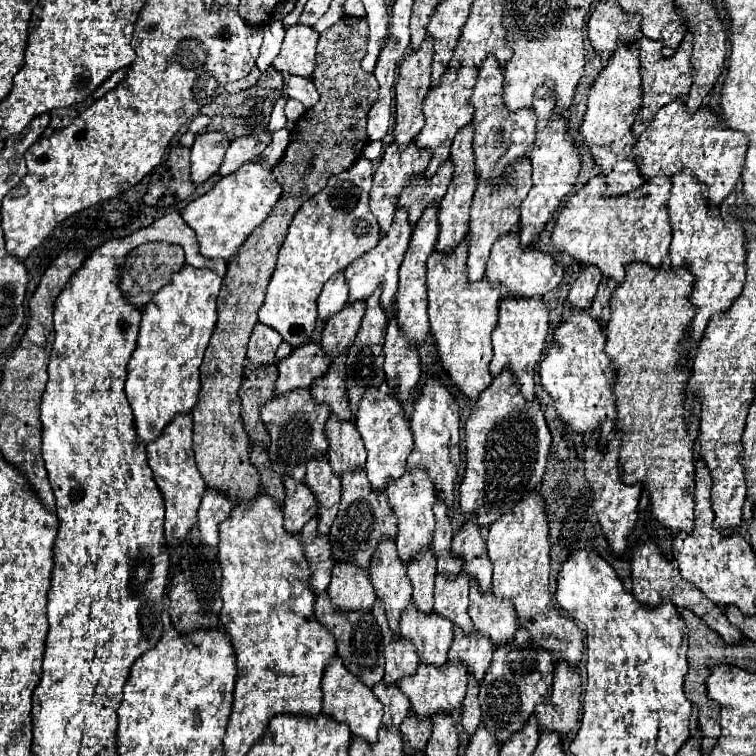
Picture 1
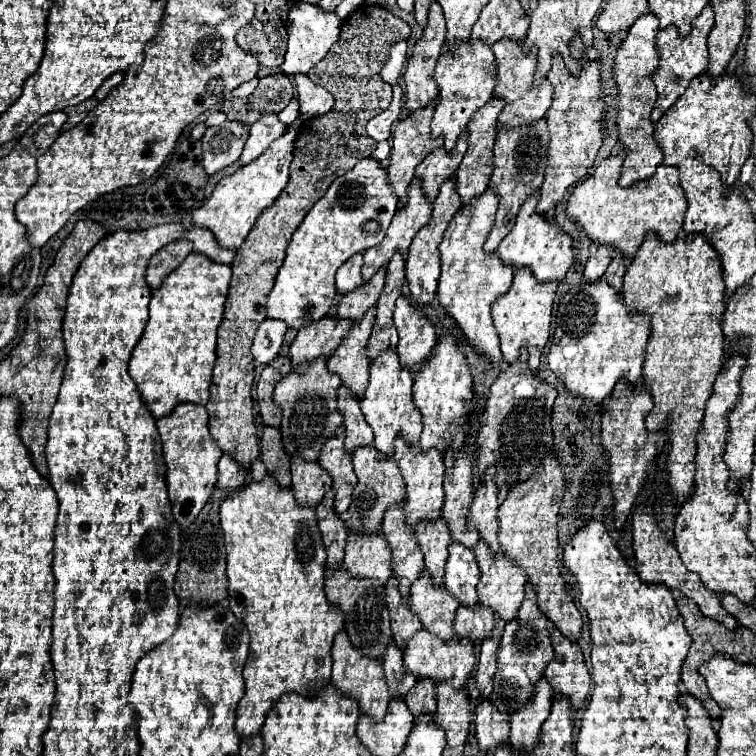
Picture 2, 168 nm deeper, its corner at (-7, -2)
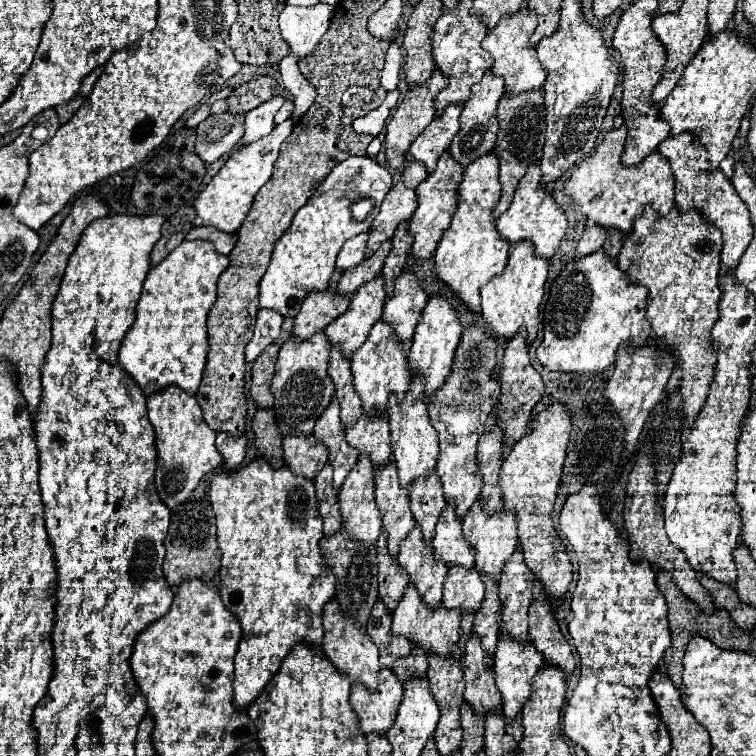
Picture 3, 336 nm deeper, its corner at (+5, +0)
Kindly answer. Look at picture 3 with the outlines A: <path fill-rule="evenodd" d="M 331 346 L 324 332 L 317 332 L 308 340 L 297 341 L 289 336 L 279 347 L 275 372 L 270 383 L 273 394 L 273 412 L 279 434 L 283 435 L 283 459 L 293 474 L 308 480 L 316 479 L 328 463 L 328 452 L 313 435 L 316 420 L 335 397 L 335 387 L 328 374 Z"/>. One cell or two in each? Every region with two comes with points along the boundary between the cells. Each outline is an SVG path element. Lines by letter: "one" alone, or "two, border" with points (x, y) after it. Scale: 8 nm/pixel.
A: two, border (312, 435), (297, 436), (288, 434), (283, 437)

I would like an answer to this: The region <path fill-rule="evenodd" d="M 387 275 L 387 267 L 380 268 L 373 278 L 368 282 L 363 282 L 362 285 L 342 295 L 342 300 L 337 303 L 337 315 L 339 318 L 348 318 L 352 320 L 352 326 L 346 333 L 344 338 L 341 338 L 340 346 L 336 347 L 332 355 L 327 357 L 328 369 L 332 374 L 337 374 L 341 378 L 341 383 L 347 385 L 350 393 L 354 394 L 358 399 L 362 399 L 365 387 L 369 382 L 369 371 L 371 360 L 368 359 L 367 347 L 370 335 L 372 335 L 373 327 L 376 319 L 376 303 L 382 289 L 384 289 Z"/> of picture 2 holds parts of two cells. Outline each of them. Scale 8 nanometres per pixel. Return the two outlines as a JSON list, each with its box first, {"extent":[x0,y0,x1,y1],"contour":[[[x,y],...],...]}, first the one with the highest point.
[{"extent":[337,267,387,323],"contour":[[[387,267],[380,268],[368,282],[342,295],[342,300],[337,303],[337,315],[339,318],[348,318],[352,323],[362,319],[365,312],[376,307],[382,289],[384,289],[387,275]]]},{"extent":[327,310,377,399],"contour":[[[367,310],[358,322],[352,323],[350,330],[341,338],[340,346],[327,357],[328,369],[341,378],[350,393],[362,399],[369,382],[371,360],[368,359],[367,347],[372,335],[377,310]]]}]

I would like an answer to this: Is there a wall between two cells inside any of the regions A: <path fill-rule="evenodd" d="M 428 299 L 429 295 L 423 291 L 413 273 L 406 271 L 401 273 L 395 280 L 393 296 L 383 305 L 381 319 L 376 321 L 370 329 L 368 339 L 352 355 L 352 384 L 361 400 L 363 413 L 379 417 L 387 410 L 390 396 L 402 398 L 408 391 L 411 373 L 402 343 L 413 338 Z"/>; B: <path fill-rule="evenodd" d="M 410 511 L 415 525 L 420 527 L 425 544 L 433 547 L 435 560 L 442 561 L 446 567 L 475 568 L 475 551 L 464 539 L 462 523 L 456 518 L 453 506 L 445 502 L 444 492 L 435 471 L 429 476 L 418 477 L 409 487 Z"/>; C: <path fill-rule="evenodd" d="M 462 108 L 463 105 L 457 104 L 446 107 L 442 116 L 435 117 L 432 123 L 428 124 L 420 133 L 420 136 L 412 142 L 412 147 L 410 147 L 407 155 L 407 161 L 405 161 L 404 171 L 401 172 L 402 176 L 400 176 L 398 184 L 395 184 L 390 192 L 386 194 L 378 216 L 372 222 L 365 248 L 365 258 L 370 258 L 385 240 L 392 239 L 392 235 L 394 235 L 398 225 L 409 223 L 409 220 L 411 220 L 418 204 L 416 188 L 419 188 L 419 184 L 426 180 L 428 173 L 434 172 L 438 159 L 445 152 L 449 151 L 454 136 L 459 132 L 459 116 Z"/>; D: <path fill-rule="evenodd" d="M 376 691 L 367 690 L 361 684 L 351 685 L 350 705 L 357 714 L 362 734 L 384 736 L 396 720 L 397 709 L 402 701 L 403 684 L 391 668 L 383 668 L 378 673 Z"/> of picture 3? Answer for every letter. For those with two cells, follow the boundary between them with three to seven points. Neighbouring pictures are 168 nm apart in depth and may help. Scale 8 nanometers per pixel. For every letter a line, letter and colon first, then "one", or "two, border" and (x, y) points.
A: two, border (380, 319), (393, 327), (393, 331), (401, 343)
B: two, border (447, 505), (439, 513), (431, 545)
C: two, border (408, 154), (419, 163), (429, 172)
D: one

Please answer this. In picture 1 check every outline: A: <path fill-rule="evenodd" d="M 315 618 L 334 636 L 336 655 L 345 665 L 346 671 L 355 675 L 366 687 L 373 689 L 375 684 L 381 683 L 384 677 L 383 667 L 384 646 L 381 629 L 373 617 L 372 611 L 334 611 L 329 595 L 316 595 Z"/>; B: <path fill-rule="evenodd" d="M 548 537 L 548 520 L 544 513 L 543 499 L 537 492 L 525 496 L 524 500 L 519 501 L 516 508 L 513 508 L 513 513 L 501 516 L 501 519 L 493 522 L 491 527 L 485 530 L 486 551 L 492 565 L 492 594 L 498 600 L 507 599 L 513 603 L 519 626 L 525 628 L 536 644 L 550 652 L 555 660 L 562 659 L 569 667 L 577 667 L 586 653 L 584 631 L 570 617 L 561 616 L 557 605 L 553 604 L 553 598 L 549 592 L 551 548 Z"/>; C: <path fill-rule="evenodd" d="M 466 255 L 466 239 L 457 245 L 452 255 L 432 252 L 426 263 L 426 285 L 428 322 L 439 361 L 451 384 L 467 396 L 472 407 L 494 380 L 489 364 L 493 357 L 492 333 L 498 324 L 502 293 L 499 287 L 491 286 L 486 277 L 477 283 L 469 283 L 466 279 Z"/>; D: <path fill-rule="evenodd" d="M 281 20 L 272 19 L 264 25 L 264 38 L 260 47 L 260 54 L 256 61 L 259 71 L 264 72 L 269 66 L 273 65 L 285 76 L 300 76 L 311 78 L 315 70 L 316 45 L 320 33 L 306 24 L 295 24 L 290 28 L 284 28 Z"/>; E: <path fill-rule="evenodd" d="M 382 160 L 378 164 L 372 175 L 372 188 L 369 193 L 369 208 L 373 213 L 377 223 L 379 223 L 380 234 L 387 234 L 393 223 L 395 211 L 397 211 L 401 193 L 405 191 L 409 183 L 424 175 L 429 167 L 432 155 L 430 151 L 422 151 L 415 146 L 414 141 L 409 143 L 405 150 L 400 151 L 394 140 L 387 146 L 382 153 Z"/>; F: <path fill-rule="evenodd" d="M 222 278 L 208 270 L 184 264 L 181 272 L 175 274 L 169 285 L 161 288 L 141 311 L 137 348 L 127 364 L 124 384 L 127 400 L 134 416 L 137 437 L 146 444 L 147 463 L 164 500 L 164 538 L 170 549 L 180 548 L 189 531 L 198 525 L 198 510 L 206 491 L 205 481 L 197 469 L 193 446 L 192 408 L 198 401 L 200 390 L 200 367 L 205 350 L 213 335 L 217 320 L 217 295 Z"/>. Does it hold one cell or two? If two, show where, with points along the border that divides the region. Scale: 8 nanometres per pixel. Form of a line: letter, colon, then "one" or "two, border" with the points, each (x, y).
A: one
B: one
C: one
D: two, border (286, 29), (280, 47), (272, 64)
E: one
F: two, border (189, 413), (178, 414), (155, 439), (146, 445)

